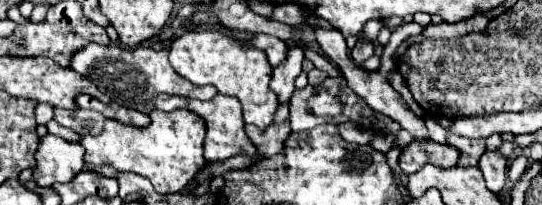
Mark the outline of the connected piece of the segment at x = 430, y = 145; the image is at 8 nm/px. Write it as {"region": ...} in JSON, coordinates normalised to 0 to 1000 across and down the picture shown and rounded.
{"region":[[[762,683],[736,771],[740,829],[747,849],[766,849],[773,839],[784,800],[799,800],[810,820],[836,820],[847,780],[847,741],[836,712],[817,712],[806,693],[769,693]]]}

